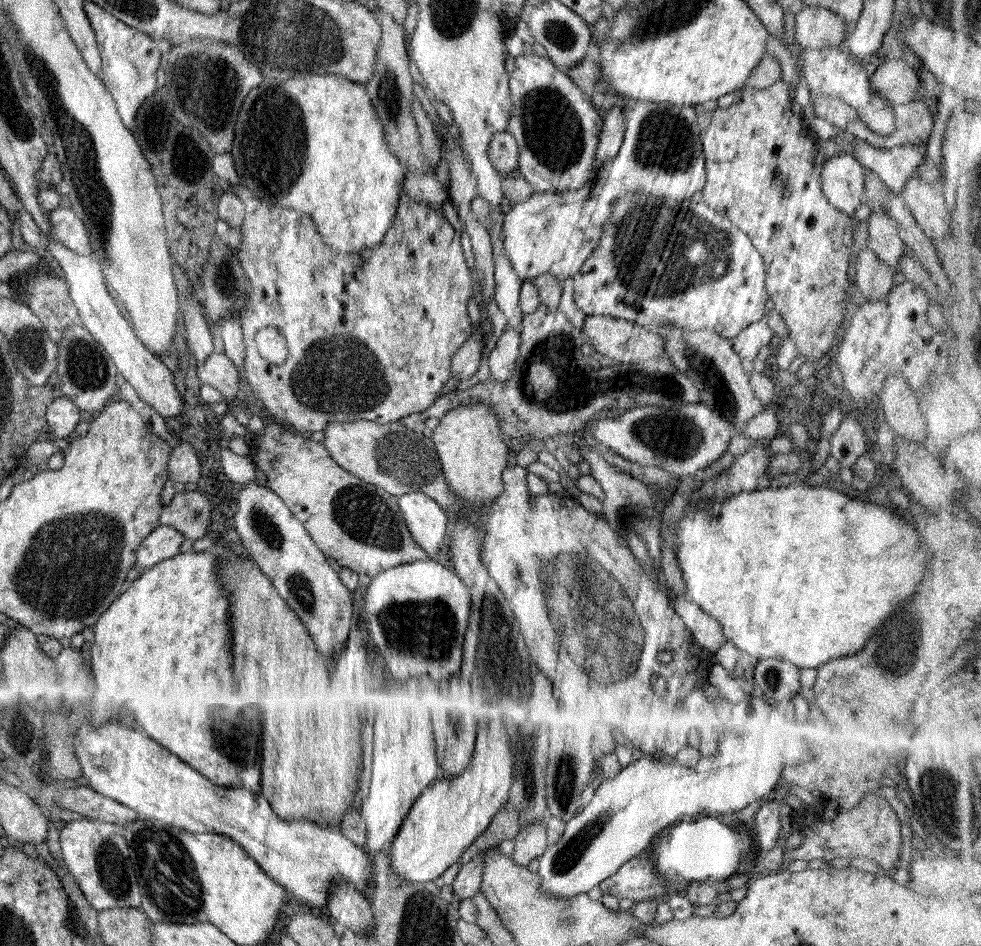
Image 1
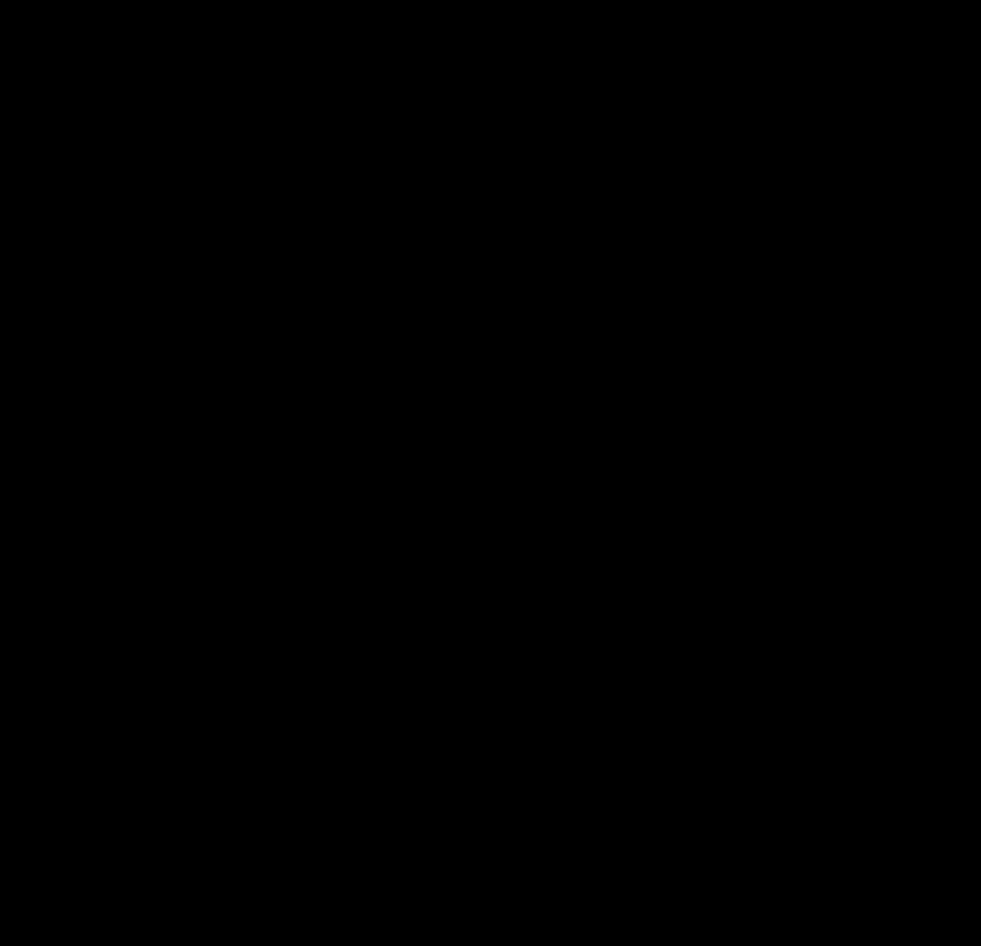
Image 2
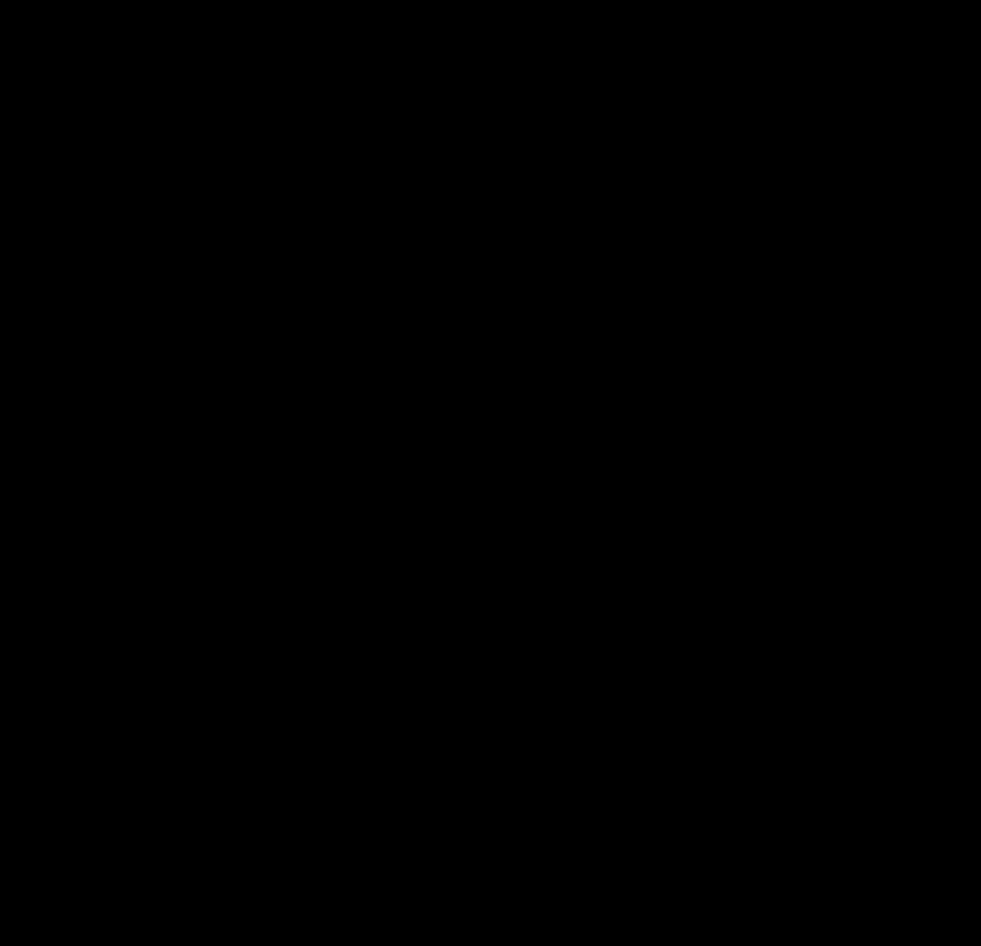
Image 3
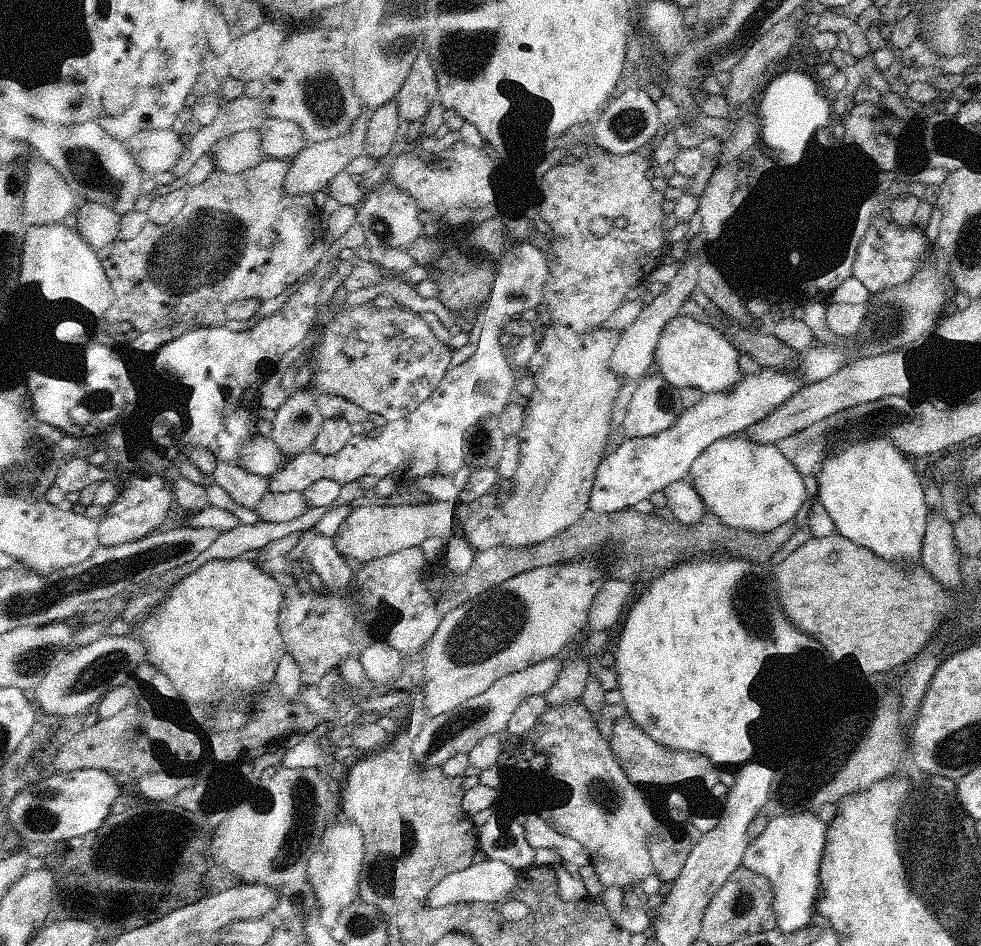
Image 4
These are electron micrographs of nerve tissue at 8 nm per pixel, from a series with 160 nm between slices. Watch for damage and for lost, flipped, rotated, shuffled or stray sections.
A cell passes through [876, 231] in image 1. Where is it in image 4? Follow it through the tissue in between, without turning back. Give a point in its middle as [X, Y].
[156, 151]

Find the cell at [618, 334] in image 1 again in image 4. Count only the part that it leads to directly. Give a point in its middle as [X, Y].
[334, 434]

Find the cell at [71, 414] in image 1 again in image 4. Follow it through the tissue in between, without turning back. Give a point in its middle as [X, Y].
[489, 881]

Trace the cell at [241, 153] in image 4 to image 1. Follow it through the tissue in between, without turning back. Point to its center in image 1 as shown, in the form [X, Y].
[875, 281]

